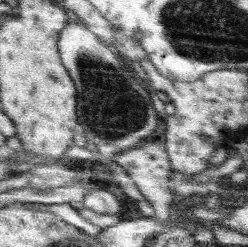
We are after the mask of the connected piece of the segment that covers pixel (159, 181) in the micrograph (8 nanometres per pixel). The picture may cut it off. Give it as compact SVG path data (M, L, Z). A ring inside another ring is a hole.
M157 138L139 148L134 147L114 154L111 159L126 170L126 174L132 178L138 190L153 206L155 214L152 218L167 224L168 217L174 215L171 202L176 189L170 181L170 174L177 170L171 167L168 153L165 151L165 141Z

